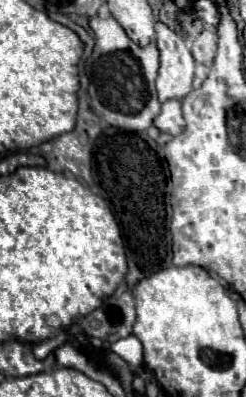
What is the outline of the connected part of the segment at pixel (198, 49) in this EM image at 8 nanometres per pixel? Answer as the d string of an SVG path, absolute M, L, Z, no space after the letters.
M207 29L193 41L193 47L191 47L195 61L205 65L205 67L213 65L215 51L217 51L217 35L213 31L207 31Z

